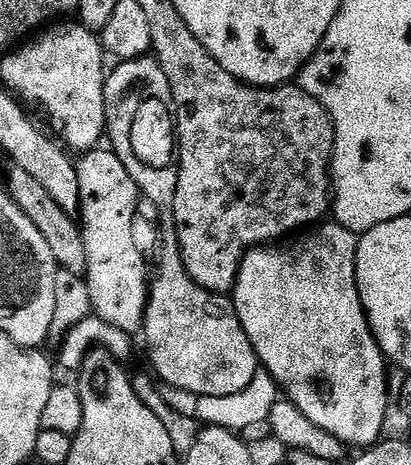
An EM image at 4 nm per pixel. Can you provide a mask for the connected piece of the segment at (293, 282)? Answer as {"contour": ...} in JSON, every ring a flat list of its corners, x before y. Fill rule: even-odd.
{"contour":[[324,223,300,236,295,238,297,241,293,245,253,247,245,253,244,258,240,261,240,270,236,276,236,288,230,294,230,300,236,306,236,318,242,323,242,327,254,347,259,364,276,380,276,384,281,390,288,389,287,400,293,401,298,407,298,411,302,411,302,415,306,415,306,419,310,419,310,423,322,427,322,431,330,431,330,435,343,441,345,446,367,447,375,445,377,441,381,440,383,433,380,432,383,431,384,420,388,417,389,366,386,364,384,352,380,350,380,345,376,342,375,335,372,334,372,328,368,322,368,312,362,307,362,299,358,291,358,283,356,282,357,234,351,233,350,230,341,225]]}

